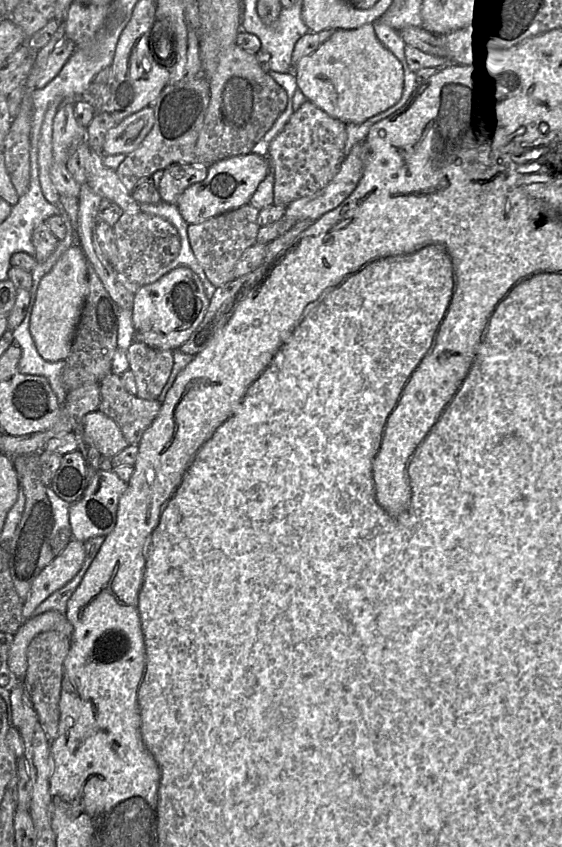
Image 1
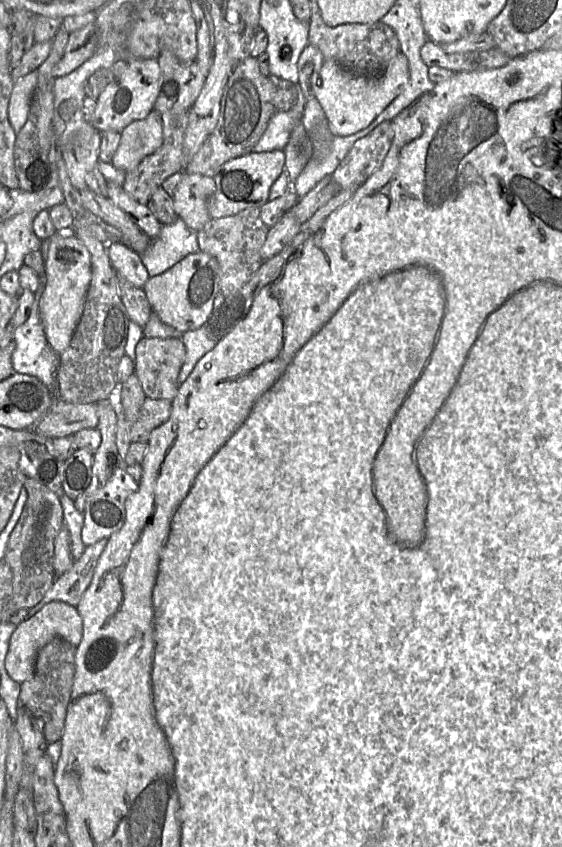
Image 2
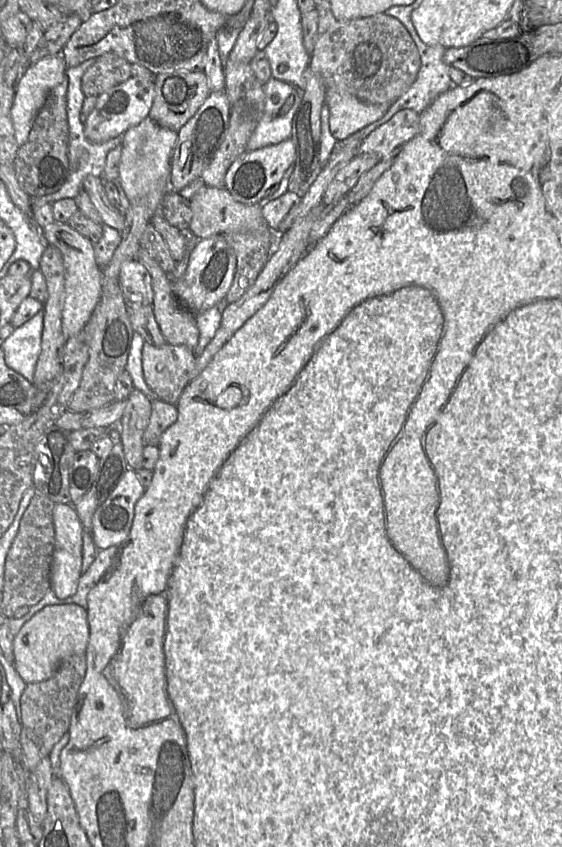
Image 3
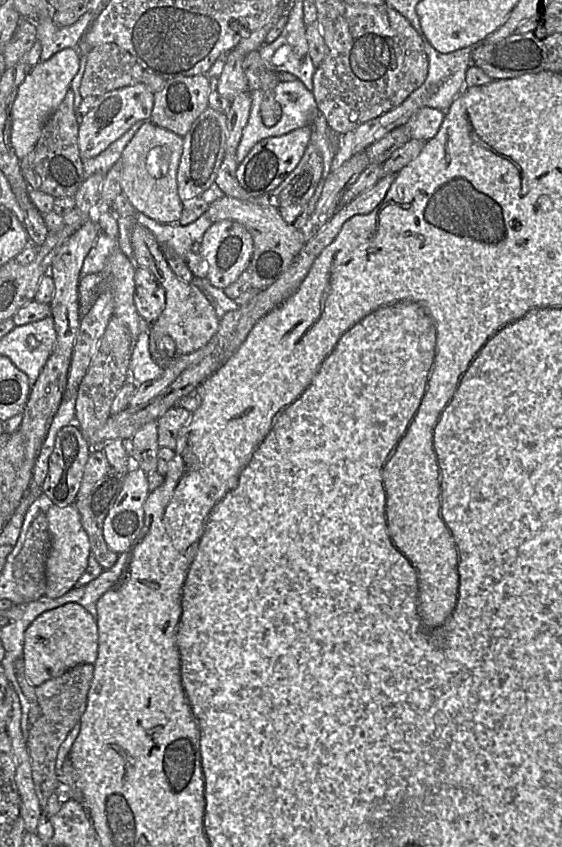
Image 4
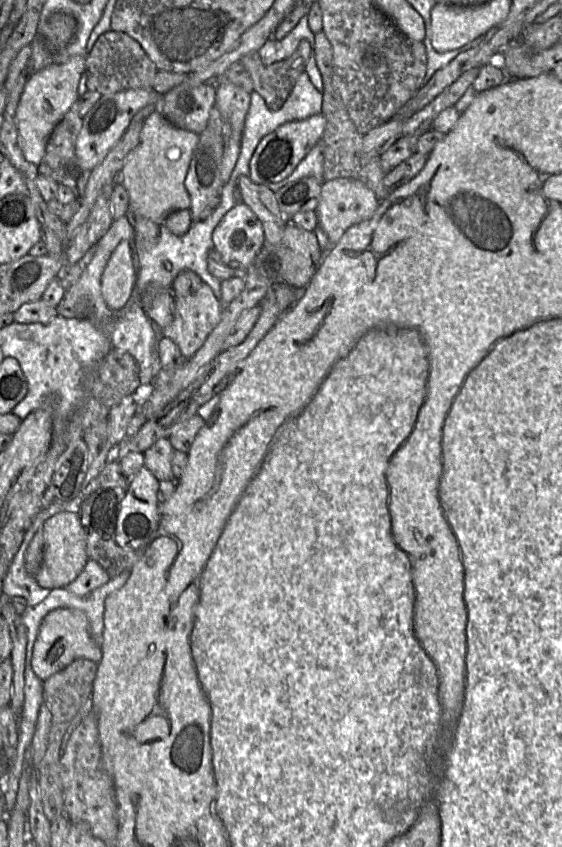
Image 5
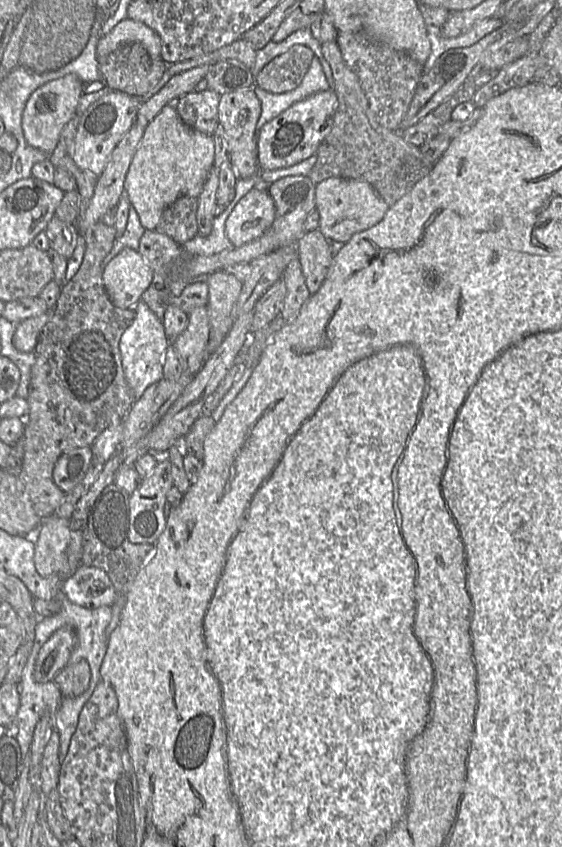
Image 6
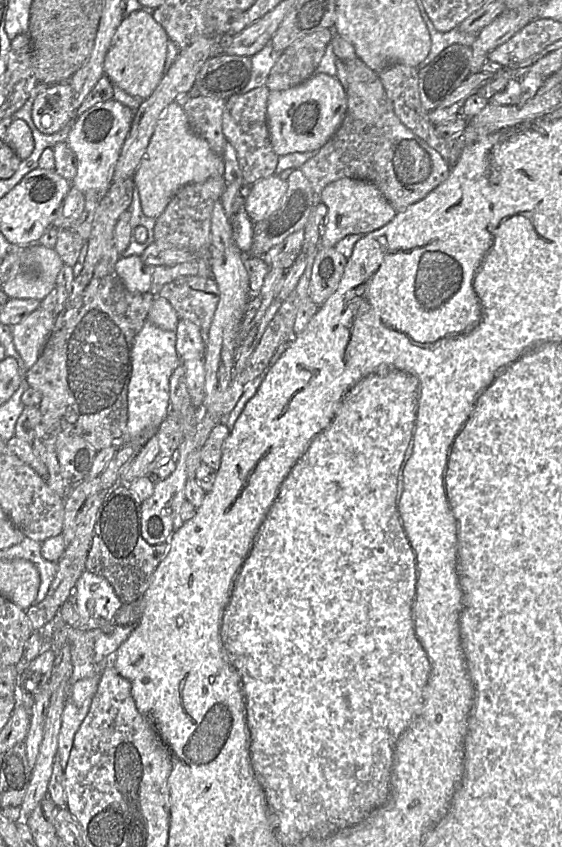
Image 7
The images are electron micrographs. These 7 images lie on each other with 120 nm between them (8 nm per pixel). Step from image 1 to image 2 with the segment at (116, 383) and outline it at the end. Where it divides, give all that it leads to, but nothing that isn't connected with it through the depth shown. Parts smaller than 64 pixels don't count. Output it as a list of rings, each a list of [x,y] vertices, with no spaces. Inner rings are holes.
[[[146,397],[138,419],[130,430],[131,442],[147,443],[152,431],[169,419],[171,408],[170,401]]]

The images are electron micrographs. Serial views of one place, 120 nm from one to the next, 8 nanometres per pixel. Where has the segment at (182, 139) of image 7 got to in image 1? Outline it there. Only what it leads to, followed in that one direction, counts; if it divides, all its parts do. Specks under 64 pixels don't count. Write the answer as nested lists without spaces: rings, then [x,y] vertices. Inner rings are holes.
[[[149,106],[127,117],[111,128],[104,140],[104,155],[127,155],[134,151],[151,131],[155,118]]]

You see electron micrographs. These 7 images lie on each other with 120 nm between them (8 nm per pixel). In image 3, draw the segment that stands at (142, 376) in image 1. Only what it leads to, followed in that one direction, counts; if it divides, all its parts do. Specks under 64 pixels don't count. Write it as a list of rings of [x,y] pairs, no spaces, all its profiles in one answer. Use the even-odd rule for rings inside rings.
[[[145,341],[142,349],[144,379],[158,399],[175,405],[192,380],[196,357],[183,345],[154,346]]]

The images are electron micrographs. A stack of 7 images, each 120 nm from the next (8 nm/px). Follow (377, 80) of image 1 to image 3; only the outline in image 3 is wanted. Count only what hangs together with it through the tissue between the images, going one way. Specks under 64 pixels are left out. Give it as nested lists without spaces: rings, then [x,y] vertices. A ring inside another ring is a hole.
[[[334,90],[325,92],[325,103],[329,109],[330,131],[338,141],[382,118],[392,105],[368,104]]]

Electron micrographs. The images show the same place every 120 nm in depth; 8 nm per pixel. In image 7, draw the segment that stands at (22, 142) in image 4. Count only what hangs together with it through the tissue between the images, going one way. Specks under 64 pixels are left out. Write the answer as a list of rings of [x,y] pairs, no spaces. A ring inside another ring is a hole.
[[[68,82],[55,84],[42,90],[31,108],[31,119],[43,134],[53,134],[61,130],[72,118],[73,90]]]

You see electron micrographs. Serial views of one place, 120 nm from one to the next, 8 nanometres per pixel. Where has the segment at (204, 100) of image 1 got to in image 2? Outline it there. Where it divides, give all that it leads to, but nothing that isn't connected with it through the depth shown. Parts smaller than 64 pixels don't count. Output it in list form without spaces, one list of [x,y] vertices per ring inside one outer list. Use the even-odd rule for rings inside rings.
[[[188,111],[182,113],[162,113],[160,114],[163,126],[163,143],[154,153],[146,156],[138,166],[125,173],[125,179],[121,187],[134,200],[141,205],[147,205],[147,202],[155,189],[161,187],[161,184],[169,176],[184,171],[184,134],[188,124]]]

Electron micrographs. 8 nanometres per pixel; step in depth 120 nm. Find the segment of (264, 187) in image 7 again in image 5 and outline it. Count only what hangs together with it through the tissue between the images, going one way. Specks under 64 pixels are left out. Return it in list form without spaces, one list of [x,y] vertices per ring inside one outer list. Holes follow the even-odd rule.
[[[238,201],[212,233],[214,251],[235,271],[245,271],[264,244],[264,229],[256,214]]]

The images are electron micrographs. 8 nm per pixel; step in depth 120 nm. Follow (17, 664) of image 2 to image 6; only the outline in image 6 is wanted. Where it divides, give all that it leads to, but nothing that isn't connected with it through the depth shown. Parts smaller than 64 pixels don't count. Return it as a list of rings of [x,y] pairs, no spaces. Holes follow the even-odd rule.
[[[70,626],[55,631],[42,646],[34,666],[34,680],[50,682],[68,663],[76,645],[76,633]]]

